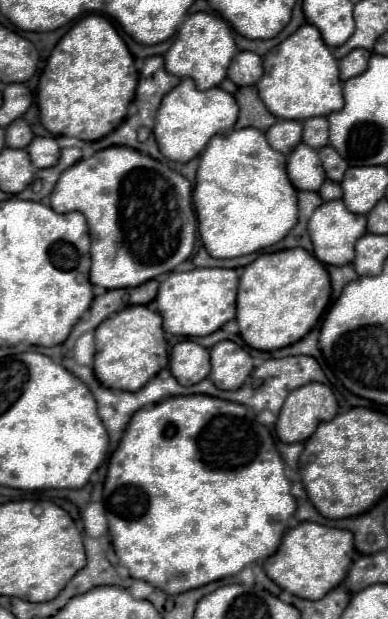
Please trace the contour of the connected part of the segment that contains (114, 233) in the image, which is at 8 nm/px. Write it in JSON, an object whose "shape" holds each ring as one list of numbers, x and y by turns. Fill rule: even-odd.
{"shape":[[110,146,106,150,96,152,90,158,80,160,78,164,74,164,74,168,68,168,60,176,54,192,50,194,50,208,54,212,78,210,86,216,92,238,90,282,96,286,104,286,108,290,134,288,160,274,172,272,194,250,196,216,192,212,192,184,166,164,160,164,150,156,126,146]]}

